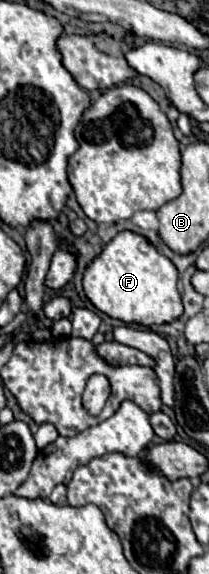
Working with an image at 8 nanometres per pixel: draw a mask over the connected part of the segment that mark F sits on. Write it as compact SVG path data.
M119 232L107 248L87 266L83 288L93 306L107 316L141 326L169 324L183 314L183 302L177 288L179 272L175 264L159 254L145 236L135 232Z

